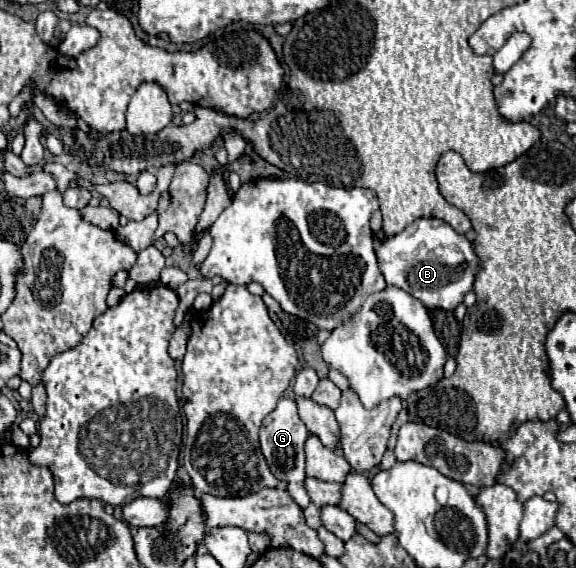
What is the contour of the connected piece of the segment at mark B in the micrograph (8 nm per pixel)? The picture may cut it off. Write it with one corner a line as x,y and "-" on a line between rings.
437,218
415,220
401,234
387,238
377,250
377,260
387,284
405,290
433,310
455,310
473,288
481,268
473,244
463,234
455,232
451,224

